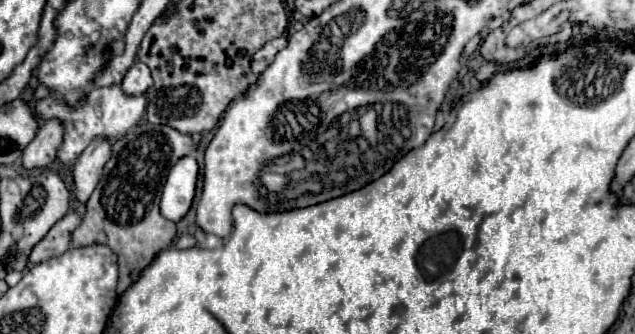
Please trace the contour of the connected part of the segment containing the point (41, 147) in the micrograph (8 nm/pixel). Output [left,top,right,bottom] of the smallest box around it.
[22,120,64,170]

